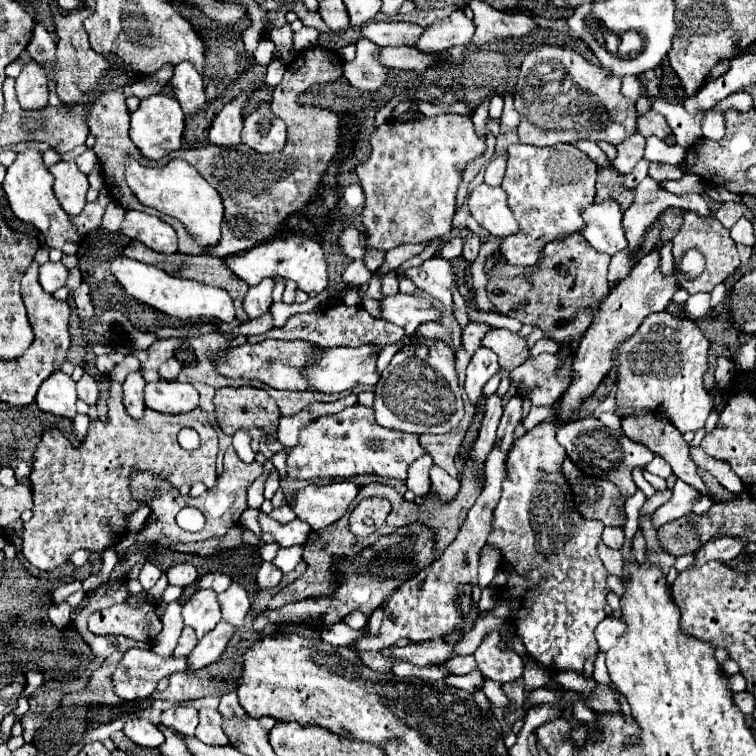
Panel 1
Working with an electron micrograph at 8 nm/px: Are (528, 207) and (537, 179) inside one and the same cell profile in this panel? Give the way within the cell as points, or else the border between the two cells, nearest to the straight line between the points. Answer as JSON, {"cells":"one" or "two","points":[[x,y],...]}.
{"cells":"one","points":[[536,195]]}

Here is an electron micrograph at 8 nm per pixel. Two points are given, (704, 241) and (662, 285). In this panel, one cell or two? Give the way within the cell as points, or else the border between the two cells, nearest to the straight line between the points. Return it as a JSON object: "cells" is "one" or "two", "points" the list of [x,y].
{"cells":"two","points":[[675,263],[679,263],[681,257],[688,250],[698,248],[698,250],[700,250],[701,252],[701,255],[704,255],[705,258],[704,270]]}

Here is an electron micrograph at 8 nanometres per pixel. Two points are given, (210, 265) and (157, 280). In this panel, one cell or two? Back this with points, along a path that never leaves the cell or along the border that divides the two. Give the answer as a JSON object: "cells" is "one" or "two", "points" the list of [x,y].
{"cells":"two","points":[[126,256],[138,260],[138,262],[145,262],[146,264],[156,266],[156,268],[160,268],[160,270],[172,276],[223,288],[232,299]]}

